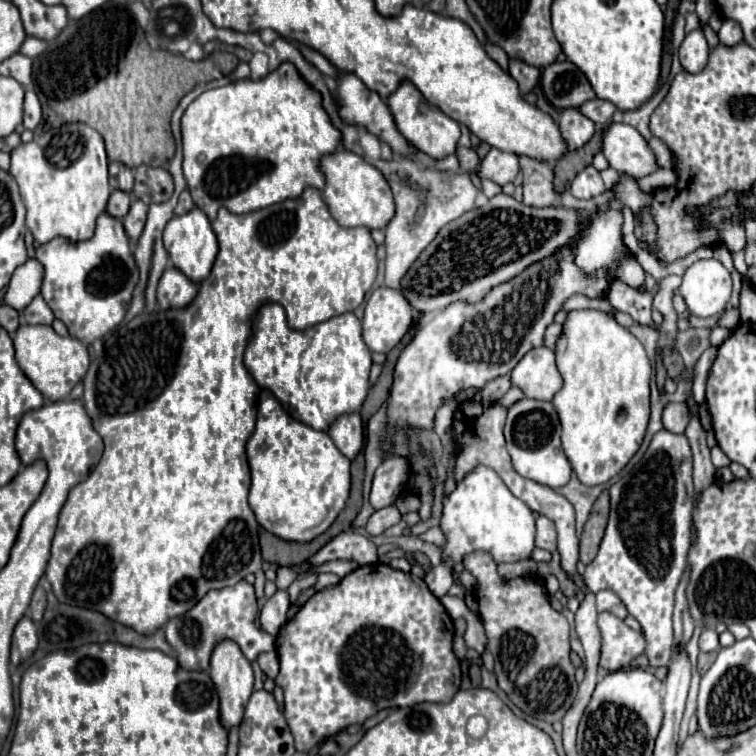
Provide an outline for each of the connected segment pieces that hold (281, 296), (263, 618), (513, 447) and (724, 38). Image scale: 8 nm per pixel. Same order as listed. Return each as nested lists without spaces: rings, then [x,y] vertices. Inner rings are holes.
[[[306,188],[306,192],[296,200],[286,200],[274,204],[270,208],[262,208],[248,214],[232,214],[226,208],[220,208],[212,228],[218,236],[218,256],[212,266],[212,272],[206,280],[200,282],[200,290],[196,298],[184,308],[168,308],[160,312],[142,312],[128,324],[120,324],[102,340],[102,352],[92,360],[86,376],[84,376],[84,408],[92,420],[94,430],[104,440],[104,452],[96,468],[90,476],[74,486],[68,494],[68,500],[60,512],[56,536],[52,540],[52,556],[46,568],[46,578],[52,584],[54,596],[70,606],[92,608],[102,612],[104,616],[134,628],[140,634],[152,634],[162,624],[166,624],[174,616],[182,616],[188,612],[206,592],[220,590],[226,586],[234,586],[236,582],[244,580],[246,574],[256,574],[262,568],[262,556],[258,546],[258,522],[254,518],[252,508],[248,506],[248,490],[250,490],[250,466],[246,460],[246,444],[254,432],[256,414],[258,414],[258,384],[244,368],[244,348],[252,338],[252,320],[256,312],[266,302],[278,302],[284,306],[288,324],[292,330],[306,330],[314,324],[320,324],[332,316],[354,312],[366,292],[372,288],[376,280],[378,260],[376,260],[376,244],[370,236],[368,228],[342,228],[332,218],[320,190]]]
[[[278,590],[272,598],[268,598],[266,604],[260,610],[260,626],[262,626],[262,630],[276,636],[280,632],[280,628],[286,624],[288,606],[290,606],[290,600],[288,600],[286,590]]]
[[[530,398],[518,400],[514,406],[508,408],[504,436],[506,436],[506,448],[512,456],[514,470],[520,476],[536,480],[550,488],[560,488],[568,484],[572,468],[560,446],[560,420],[552,402],[540,402]]]
[[[726,18],[722,28],[720,28],[720,32],[718,32],[718,38],[726,46],[734,46],[734,44],[742,42],[742,28],[740,28],[740,24],[736,20]]]

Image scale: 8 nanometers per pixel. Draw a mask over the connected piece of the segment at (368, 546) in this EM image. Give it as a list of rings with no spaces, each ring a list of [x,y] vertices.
[[[342,532],[336,538],[332,538],[324,548],[320,548],[310,562],[312,564],[324,564],[328,560],[354,560],[360,566],[364,564],[376,564],[376,546],[370,538],[358,534],[358,532]]]

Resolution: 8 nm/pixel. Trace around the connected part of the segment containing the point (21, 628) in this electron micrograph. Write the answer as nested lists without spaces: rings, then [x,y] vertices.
[[[24,616],[12,634],[12,654],[10,654],[10,664],[18,666],[20,662],[28,660],[38,646],[38,636],[36,636],[36,626],[34,622]]]

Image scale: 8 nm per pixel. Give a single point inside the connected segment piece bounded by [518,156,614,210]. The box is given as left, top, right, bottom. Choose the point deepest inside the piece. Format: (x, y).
(538, 191)

